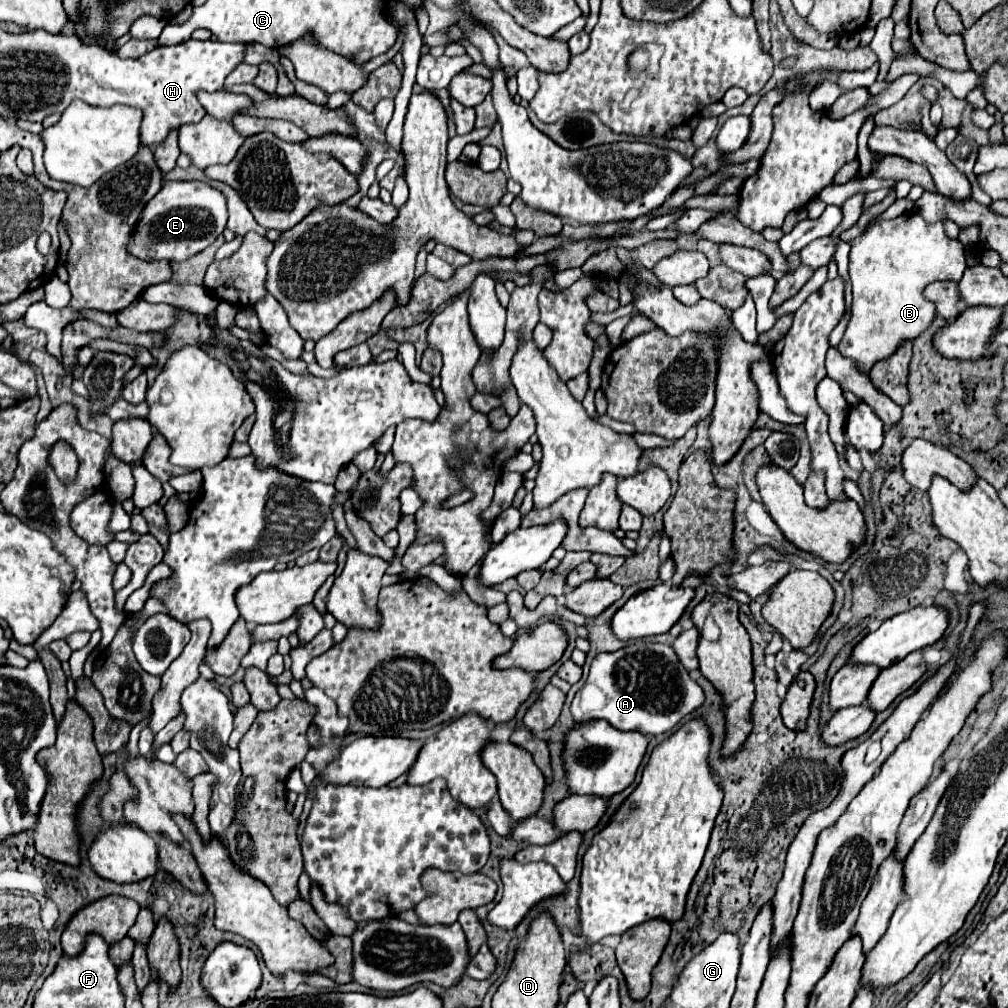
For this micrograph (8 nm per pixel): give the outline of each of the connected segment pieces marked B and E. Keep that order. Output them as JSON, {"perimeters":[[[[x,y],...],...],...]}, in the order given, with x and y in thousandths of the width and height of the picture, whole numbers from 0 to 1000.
{"perimeters":[[[[901,211],[893,213],[889,217],[867,219],[855,233],[851,233],[845,239],[843,247],[843,277],[845,277],[845,313],[839,322],[837,334],[831,340],[831,348],[835,354],[841,354],[849,360],[849,366],[855,370],[863,370],[863,366],[881,354],[887,352],[887,348],[899,340],[907,338],[913,330],[917,330],[927,314],[929,305],[925,299],[917,295],[919,283],[927,279],[952,279],[958,269],[958,257],[956,257],[956,243],[948,237],[942,237],[937,231],[937,221],[931,219],[927,223],[919,221],[915,213]]],[[[167,180],[145,203],[129,239],[129,251],[143,259],[185,259],[202,249],[224,227],[224,195],[202,180]]]]}

